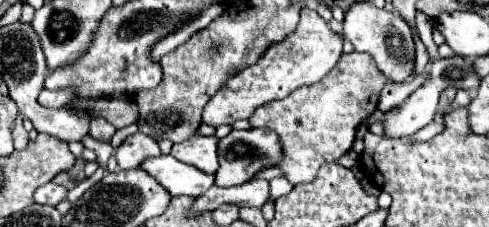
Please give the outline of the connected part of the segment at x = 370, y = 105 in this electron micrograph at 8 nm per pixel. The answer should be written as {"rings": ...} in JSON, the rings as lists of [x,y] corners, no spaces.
{"rings":[[[343,54],[323,80],[313,86],[303,86],[283,100],[259,106],[249,122],[255,128],[265,126],[279,134],[283,144],[283,162],[279,168],[291,184],[311,182],[321,164],[335,162],[351,150],[359,124],[377,110],[377,100],[385,82],[369,54]]]}

